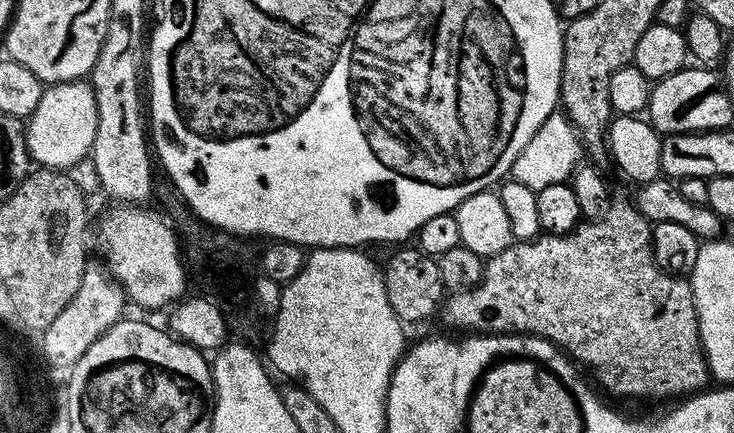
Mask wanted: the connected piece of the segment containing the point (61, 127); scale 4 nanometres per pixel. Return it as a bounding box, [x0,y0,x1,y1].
[26,82,98,170]

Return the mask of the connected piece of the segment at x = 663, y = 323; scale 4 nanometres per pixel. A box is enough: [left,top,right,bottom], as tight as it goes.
[438,202,710,402]

